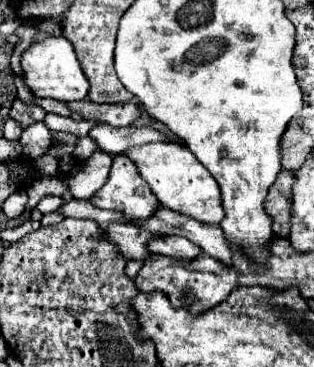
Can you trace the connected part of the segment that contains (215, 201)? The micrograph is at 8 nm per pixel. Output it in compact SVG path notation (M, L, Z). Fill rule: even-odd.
M153 142L129 148L123 152L123 156L129 156L131 162L135 162L141 178L147 180L151 192L155 194L155 198L159 198L161 206L191 216L205 224L219 224L223 220L221 194L217 182L185 146L179 146L175 142Z

